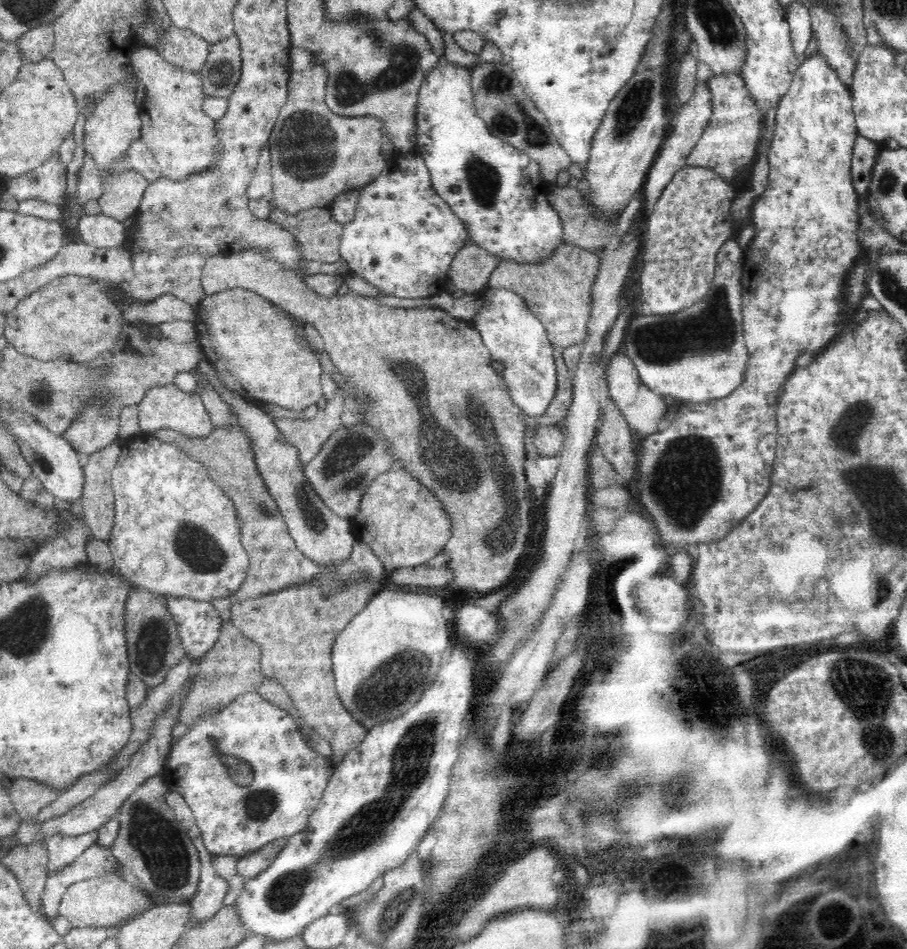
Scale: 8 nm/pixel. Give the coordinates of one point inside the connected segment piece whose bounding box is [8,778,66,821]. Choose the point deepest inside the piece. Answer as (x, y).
(29, 797)

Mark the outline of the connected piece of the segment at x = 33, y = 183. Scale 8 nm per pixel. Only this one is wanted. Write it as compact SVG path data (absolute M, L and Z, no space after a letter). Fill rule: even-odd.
M56 151L41 165L11 178L7 184L7 192L18 203L36 199L48 205L63 207L68 200L66 186L66 166L60 163Z

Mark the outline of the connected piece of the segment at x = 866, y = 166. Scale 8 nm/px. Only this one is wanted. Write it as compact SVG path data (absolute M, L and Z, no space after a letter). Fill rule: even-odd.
M861 135L856 138L851 160L851 175L856 192L861 196L868 195L873 166L876 164L879 150L876 142L868 141Z

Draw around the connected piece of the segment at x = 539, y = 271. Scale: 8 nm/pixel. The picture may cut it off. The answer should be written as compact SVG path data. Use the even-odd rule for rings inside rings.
M564 242L560 244L560 246L556 246L556 248L554 248L554 252L552 252L552 254L546 258L546 260L540 260L540 262L522 262L522 264L518 264L515 260L501 260L501 263L498 264L498 266L494 269L494 272L492 272L487 287L511 290L512 292L519 294L525 300L528 308L542 321L542 324L545 326L547 335L549 336L550 343L553 345L553 347L565 349L570 346L574 346L574 344L583 345L584 340L588 338L587 322L591 313L591 306L593 305L591 304L591 294L593 293L593 284L599 271L599 264L599 255L596 252L593 253L592 251L587 251L586 249L574 245L573 243Z

